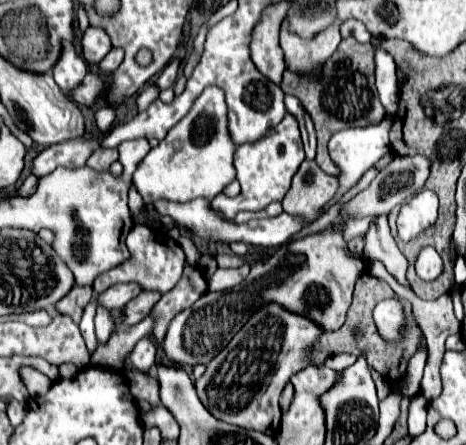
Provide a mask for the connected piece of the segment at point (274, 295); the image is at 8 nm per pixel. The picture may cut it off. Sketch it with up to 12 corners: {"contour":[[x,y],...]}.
{"contour":[[338,228],[252,260],[176,314],[164,352],[208,364],[270,302],[338,330],[364,258]]}

